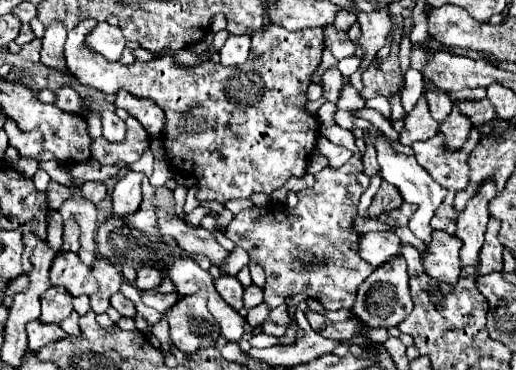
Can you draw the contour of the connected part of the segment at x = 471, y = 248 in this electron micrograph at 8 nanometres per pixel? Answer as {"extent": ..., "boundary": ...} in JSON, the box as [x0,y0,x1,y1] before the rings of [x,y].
{"extent":[455,180,497,268],"boundary":[[[485,180],[457,218],[455,236],[463,242],[461,268],[477,264],[477,256],[483,246],[485,226],[489,220],[489,200],[495,198],[495,194],[497,194],[497,186],[493,186],[493,180]]]}

